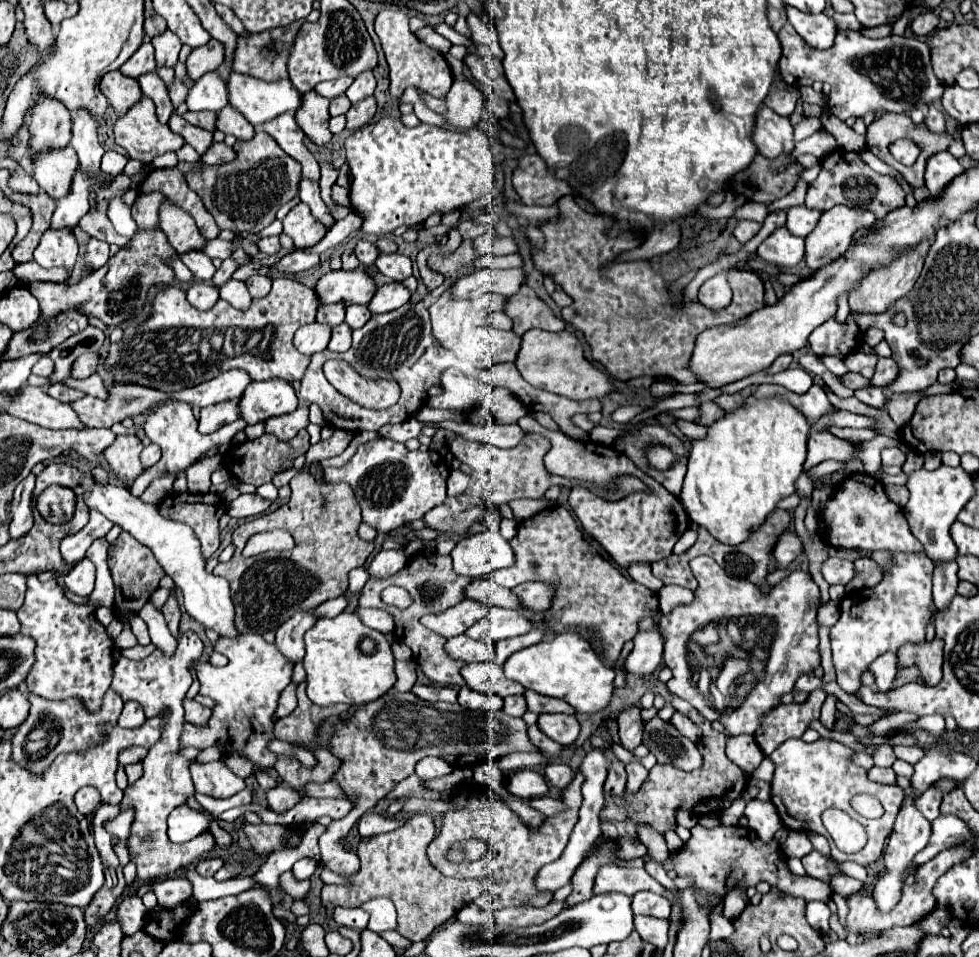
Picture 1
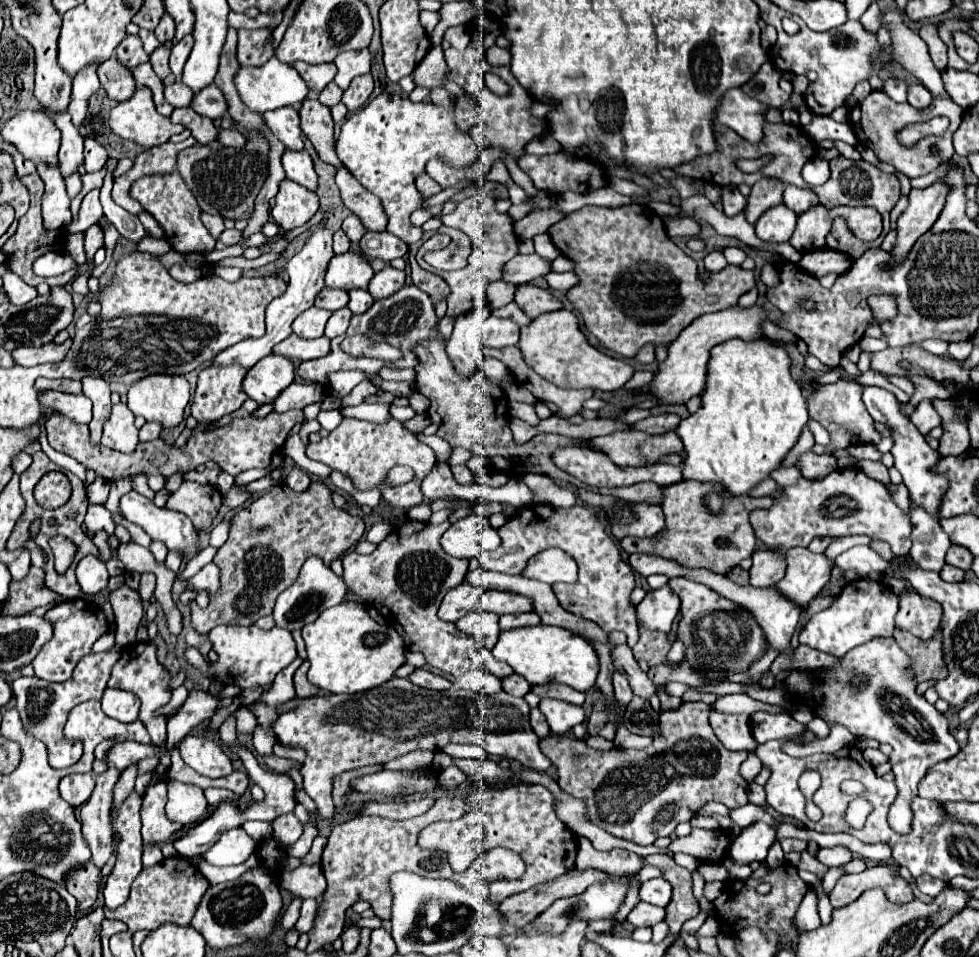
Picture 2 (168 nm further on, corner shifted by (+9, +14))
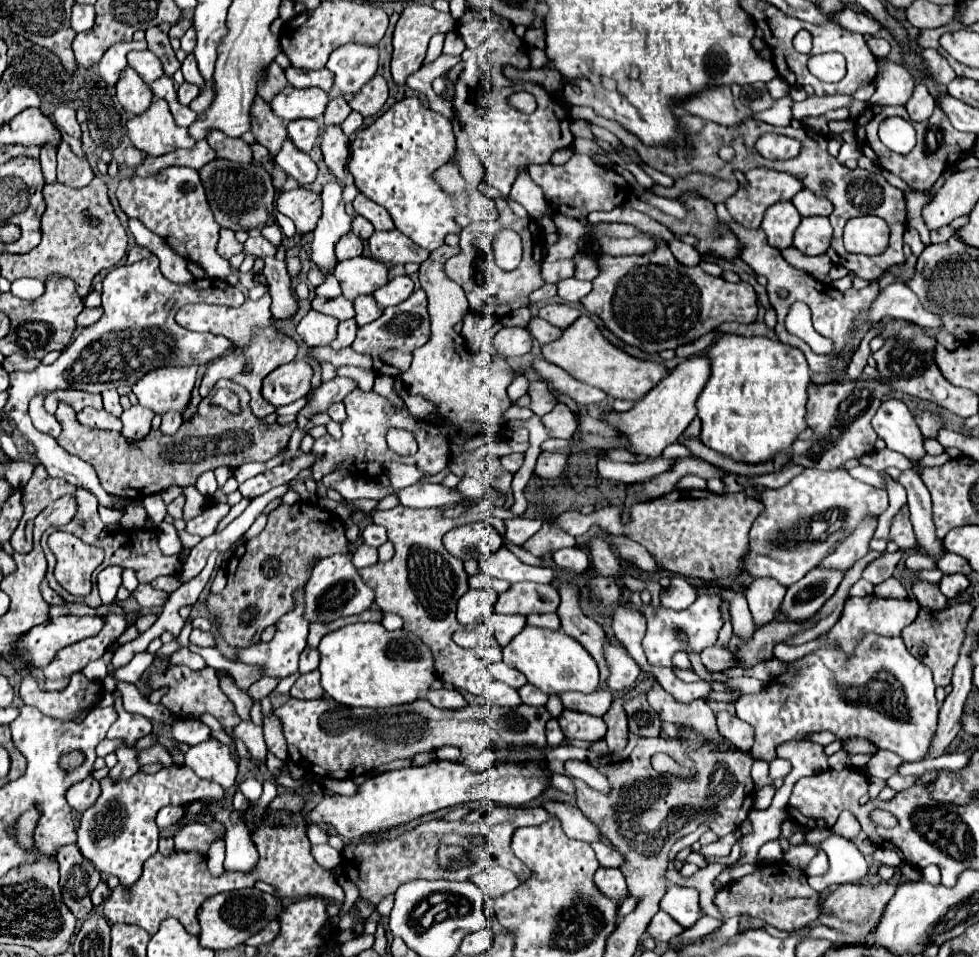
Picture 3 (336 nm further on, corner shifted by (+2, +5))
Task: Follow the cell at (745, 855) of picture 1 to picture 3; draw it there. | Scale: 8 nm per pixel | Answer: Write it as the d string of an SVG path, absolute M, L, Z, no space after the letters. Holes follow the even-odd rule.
M549 802L549 804L543 804L543 808L549 814L559 816L567 836L577 838L577 840L585 840L585 842L603 840L599 826L591 818L587 818L577 806L571 806L567 802Z

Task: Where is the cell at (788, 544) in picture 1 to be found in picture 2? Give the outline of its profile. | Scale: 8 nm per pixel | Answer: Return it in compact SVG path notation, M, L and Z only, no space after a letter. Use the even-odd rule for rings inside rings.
M760 551L752 555L750 585L752 587L772 587L784 577L786 561L774 551Z

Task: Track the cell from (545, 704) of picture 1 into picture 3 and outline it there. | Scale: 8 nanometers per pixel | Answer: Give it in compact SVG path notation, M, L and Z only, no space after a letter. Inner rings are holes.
M597 690L597 692L591 692L591 694L561 692L557 696L567 710L585 712L585 714L591 714L591 716L603 716L607 712L607 708L611 706L611 700L613 700L609 690Z

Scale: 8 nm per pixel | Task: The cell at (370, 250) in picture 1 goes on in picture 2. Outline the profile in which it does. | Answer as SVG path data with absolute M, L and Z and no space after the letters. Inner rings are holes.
M348 215L348 217L344 219L344 223L342 223L342 229L346 231L346 235L350 237L352 243L358 243L358 241L362 239L362 235L366 233L366 229L364 229L362 221L358 219L358 215Z

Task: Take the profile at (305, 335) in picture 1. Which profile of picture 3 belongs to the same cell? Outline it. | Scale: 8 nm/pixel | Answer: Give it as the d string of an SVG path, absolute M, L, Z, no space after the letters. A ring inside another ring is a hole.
M309 310L307 316L299 322L297 334L305 340L307 346L323 346L331 344L337 336L339 320L333 316L325 316L317 310Z

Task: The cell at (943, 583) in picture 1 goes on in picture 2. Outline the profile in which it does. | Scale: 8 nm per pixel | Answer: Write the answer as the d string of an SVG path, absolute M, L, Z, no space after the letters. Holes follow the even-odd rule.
M910 503L908 517L910 517L910 523L914 525L910 535L912 561L926 571L940 571L946 565L944 557L950 547L950 539L938 525L938 517L926 513L922 507L912 503Z

